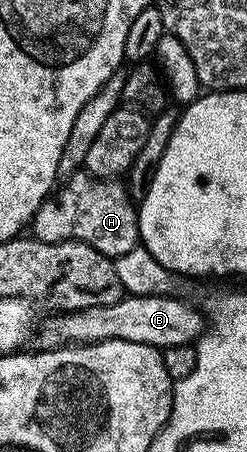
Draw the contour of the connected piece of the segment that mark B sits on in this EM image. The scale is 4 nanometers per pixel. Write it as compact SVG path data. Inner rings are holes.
M128 294L122 296L119 302L115 302L111 306L103 306L102 308L82 308L78 312L73 312L70 314L65 314L63 318L57 318L55 320L49 320L45 325L38 327L35 332L35 340L37 336L37 344L36 347L38 349L44 350L47 348L63 348L69 345L74 344L95 344L99 340L126 340L127 342L139 342L140 344L146 344L147 346L151 346L152 348L159 348L162 350L168 350L168 348L177 348L180 344L189 344L192 345L194 342L201 339L203 333L207 328L207 320L204 315L200 311L196 312L195 309L192 308L189 304L184 304L181 300L176 300L176 295L166 294L164 296L130 296Z

